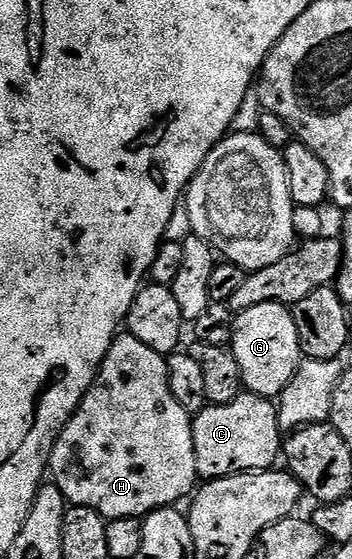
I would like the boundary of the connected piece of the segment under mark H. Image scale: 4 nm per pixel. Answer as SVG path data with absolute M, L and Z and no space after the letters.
M119 335L116 336L115 340L111 342L109 351L105 355L105 359L101 363L98 375L95 376L94 383L87 388L87 393L83 397L83 402L75 408L75 412L71 414L69 420L67 420L67 425L59 433L59 438L55 440L55 446L51 449L51 456L49 458L49 477L50 480L55 484L58 489L63 493L63 497L71 505L80 505L81 507L89 507L93 511L97 511L103 516L104 521L109 522L113 519L125 519L126 517L138 517L140 519L147 516L148 513L152 513L154 509L166 509L168 507L178 506L179 500L184 497L184 499L190 498L192 494L196 492L197 489L197 478L199 477L199 472L197 471L197 459L195 458L195 448L193 447L193 427L191 422L193 420L192 414L185 411L185 407L181 407L181 403L177 403L177 399L173 399L173 391L169 391L169 375L167 374L167 357L159 354L153 348L146 346L141 340L130 336L130 335Z

